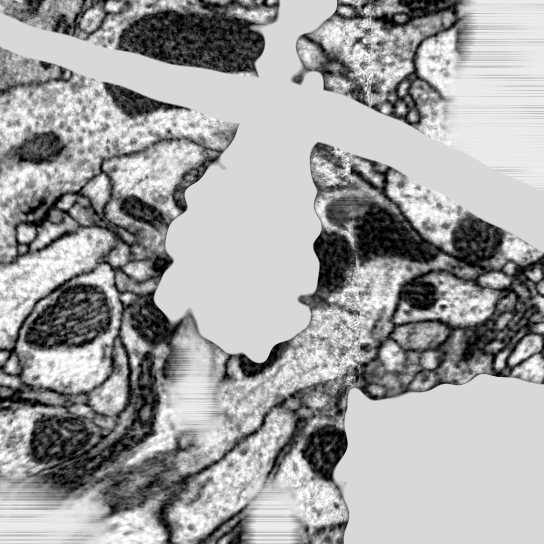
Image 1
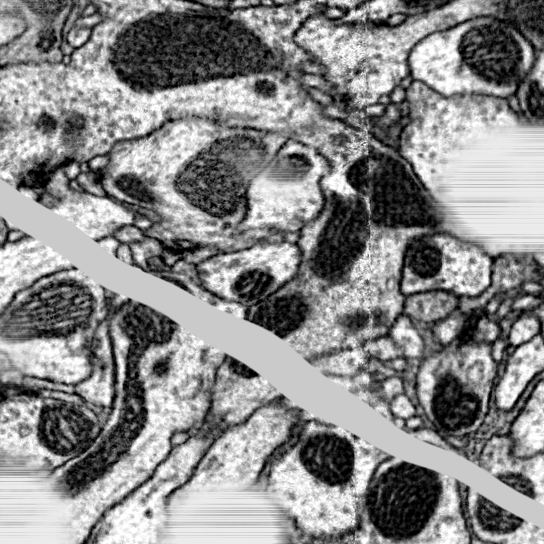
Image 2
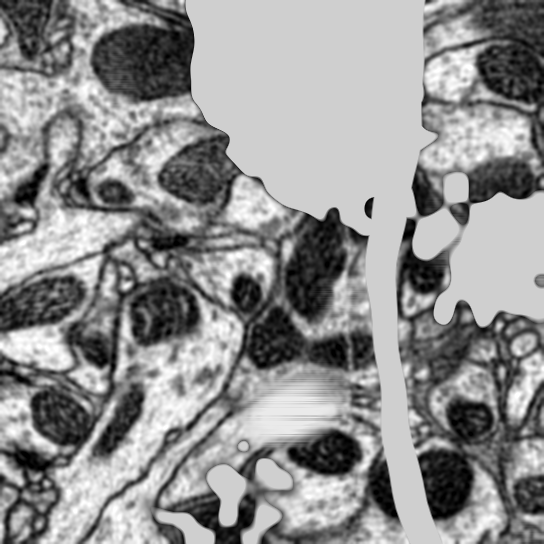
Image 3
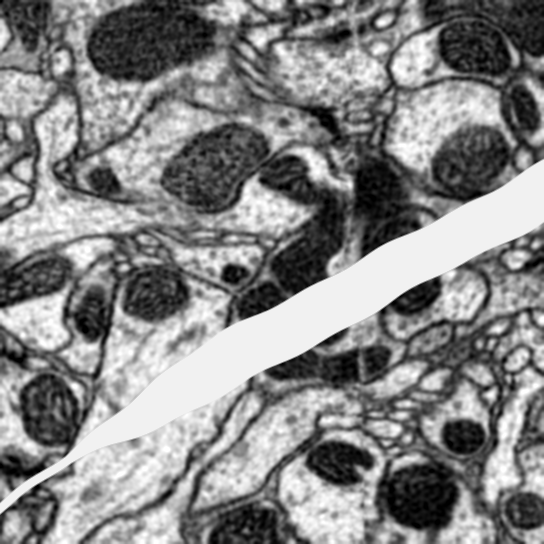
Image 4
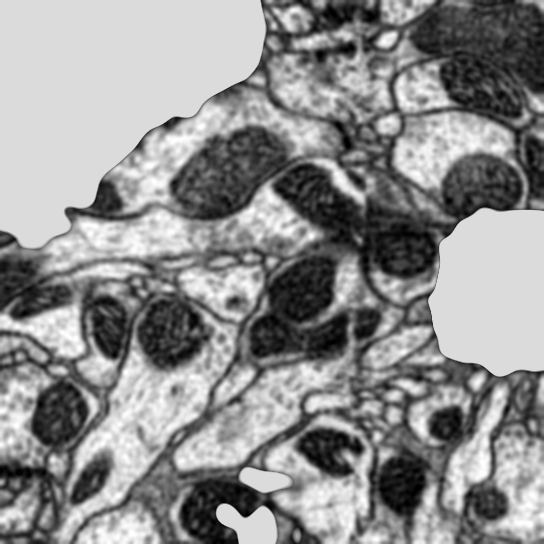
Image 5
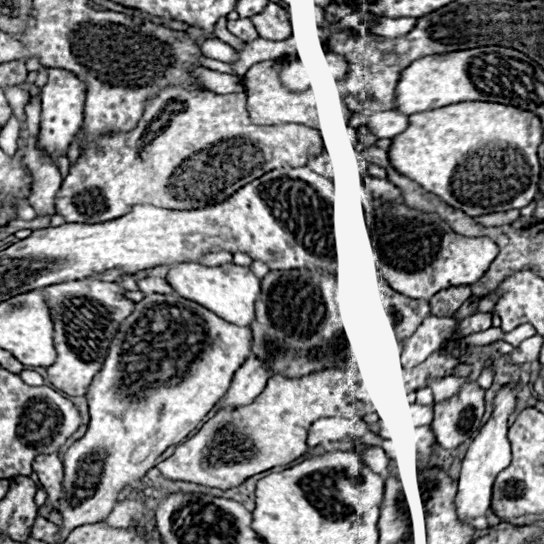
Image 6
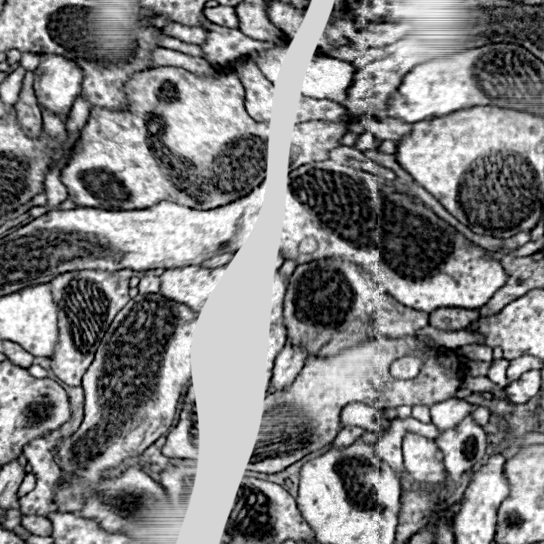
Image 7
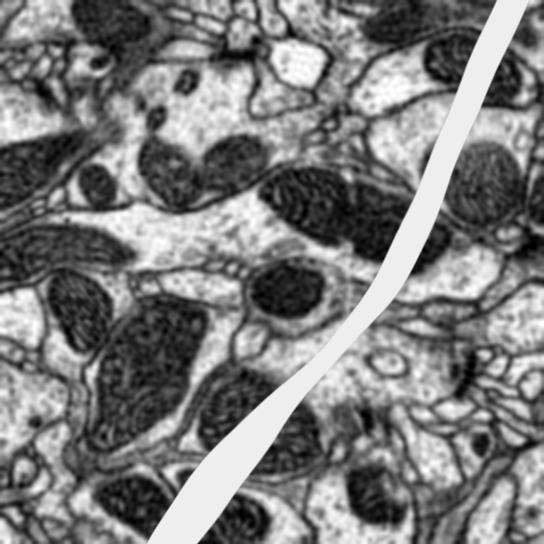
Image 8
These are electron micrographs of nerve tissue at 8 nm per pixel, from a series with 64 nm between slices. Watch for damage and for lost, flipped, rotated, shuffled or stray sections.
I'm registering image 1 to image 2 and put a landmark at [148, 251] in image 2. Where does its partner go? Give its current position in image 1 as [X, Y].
[145, 275]

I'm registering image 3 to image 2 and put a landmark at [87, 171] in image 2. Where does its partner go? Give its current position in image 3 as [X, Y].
[77, 186]

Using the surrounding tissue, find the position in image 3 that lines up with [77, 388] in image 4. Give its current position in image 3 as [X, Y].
[83, 404]

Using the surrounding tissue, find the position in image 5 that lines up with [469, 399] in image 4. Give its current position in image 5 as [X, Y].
[459, 377]

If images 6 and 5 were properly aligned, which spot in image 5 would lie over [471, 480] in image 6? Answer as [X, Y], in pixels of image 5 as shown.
[451, 487]

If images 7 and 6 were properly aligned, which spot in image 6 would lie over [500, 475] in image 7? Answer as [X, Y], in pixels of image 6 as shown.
[498, 445]

